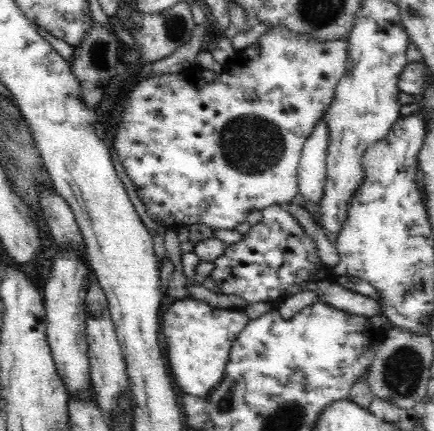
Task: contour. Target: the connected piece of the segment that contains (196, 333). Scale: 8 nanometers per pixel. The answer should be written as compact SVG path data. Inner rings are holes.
M172 298L169 309L160 320L168 348L164 351L172 379L183 393L206 398L224 378L230 346L248 324L244 310L224 310L196 299Z

